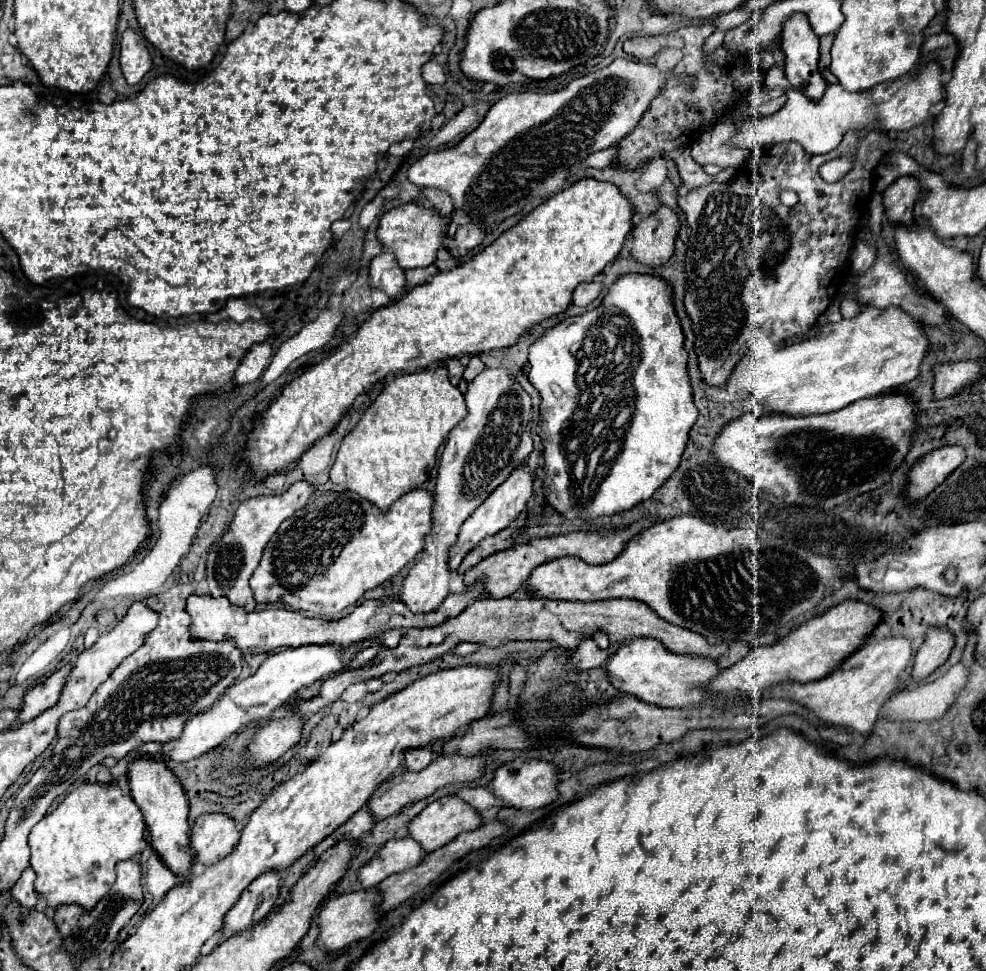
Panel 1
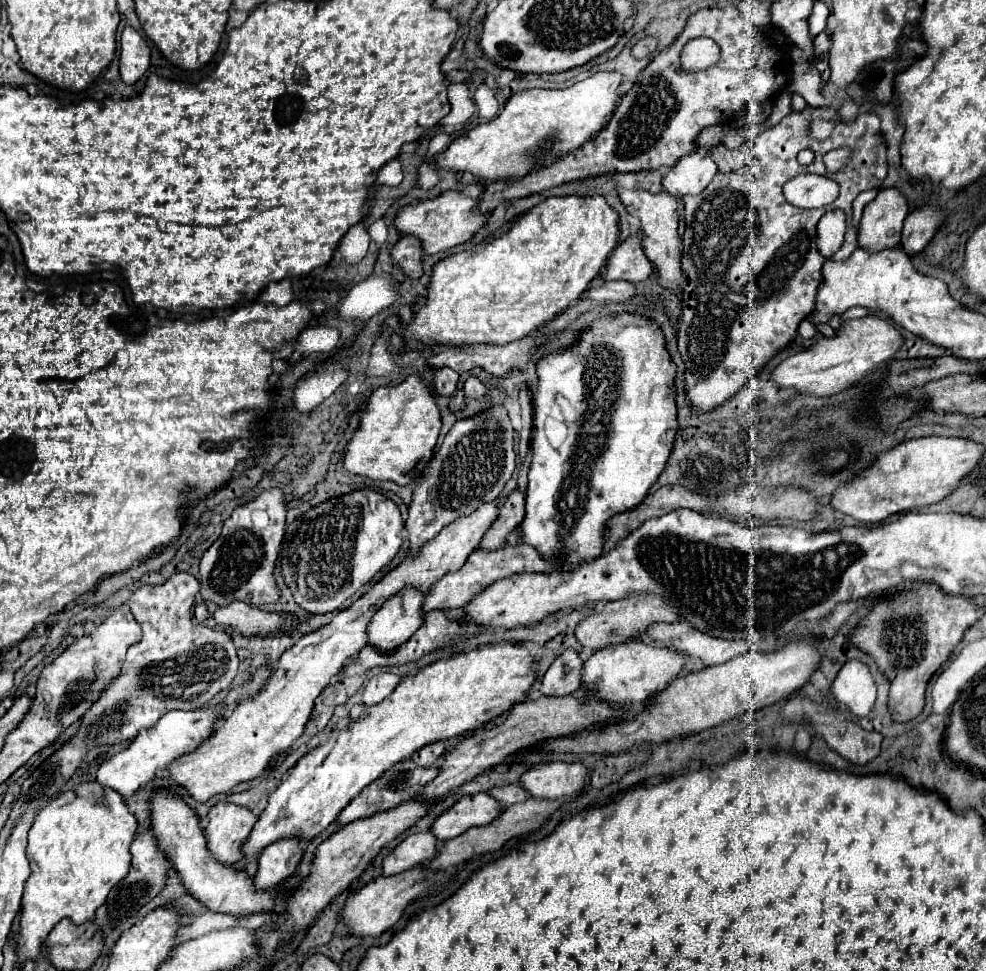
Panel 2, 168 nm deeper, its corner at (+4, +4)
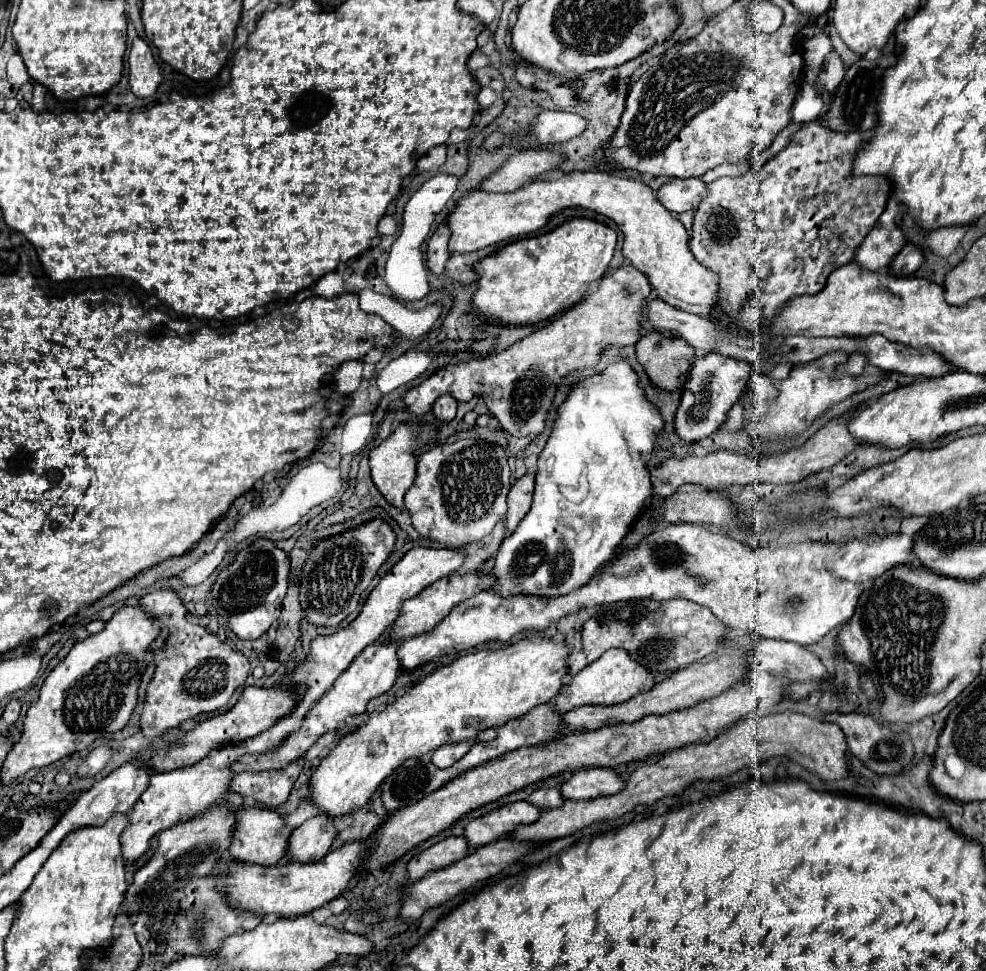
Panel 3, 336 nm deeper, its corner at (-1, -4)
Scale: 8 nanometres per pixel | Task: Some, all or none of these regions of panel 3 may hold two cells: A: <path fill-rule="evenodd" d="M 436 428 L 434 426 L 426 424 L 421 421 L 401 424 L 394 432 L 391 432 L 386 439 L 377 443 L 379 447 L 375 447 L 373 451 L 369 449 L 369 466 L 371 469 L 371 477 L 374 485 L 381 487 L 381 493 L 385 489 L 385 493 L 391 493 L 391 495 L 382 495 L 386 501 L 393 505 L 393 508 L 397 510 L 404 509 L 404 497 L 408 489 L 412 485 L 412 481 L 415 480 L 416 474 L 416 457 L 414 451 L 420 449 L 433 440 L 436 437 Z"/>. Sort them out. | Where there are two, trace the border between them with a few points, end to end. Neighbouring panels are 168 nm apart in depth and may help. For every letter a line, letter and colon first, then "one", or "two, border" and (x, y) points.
A: one

